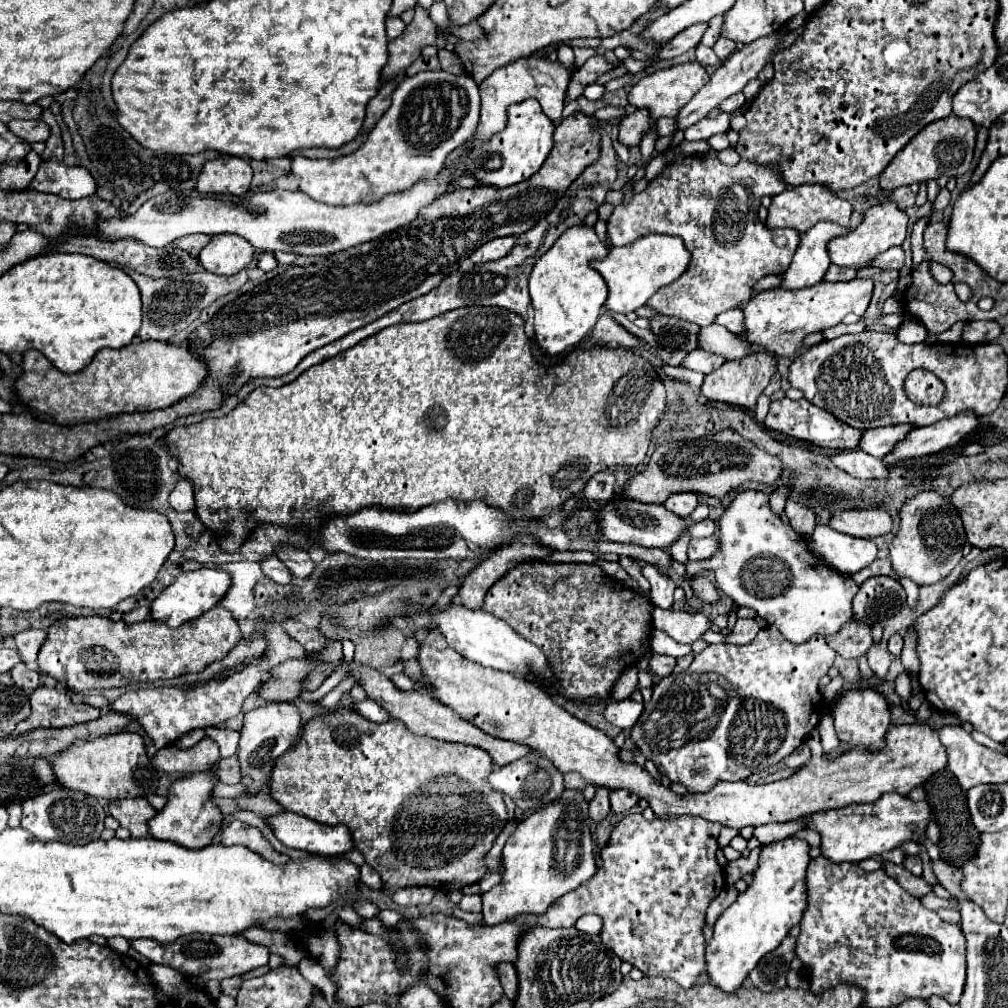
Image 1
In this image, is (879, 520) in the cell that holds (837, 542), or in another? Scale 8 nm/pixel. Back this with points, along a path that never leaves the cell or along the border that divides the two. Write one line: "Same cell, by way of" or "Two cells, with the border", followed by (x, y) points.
Two cells, with the border (829, 524), (832, 529), (840, 533), (862, 539), (873, 539)

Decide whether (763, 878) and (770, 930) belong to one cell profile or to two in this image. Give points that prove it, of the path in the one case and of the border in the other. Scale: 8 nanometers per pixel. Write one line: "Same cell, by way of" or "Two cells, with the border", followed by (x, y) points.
Same cell, by way of (770, 904)

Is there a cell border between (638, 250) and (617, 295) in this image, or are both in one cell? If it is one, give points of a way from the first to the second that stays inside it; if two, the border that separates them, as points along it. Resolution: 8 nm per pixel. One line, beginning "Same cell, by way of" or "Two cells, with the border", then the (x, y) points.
Same cell, by way of (644, 270), (618, 299)

